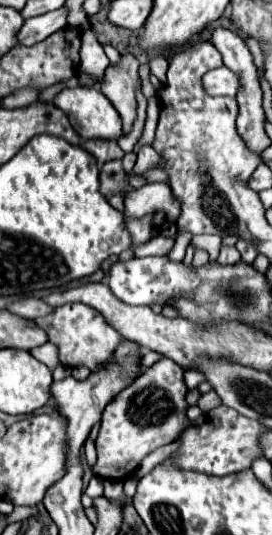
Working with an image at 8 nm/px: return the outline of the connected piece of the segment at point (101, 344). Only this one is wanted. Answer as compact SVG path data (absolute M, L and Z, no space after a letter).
M79 303L57 307L53 315L37 319L37 325L43 327L49 335L49 341L59 347L61 363L67 367L87 365L91 371L95 371L99 365L113 361L113 351L123 341L123 337L117 335L117 331L113 331L113 327L105 323L105 319L101 319L99 311L93 311L93 307Z

